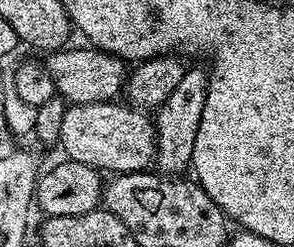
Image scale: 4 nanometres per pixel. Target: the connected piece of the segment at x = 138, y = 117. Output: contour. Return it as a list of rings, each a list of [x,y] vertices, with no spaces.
[[[124,102],[74,104],[65,107],[58,144],[64,147],[63,155],[67,159],[82,162],[104,174],[143,172],[156,155],[156,125],[147,111]]]

